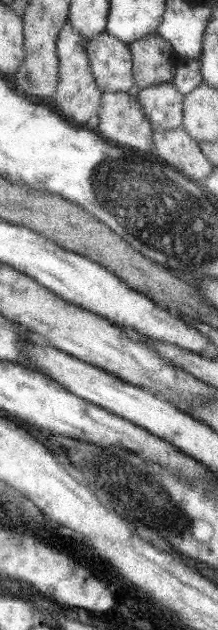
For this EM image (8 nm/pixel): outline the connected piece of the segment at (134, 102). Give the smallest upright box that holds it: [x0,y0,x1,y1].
[97,92,154,152]

